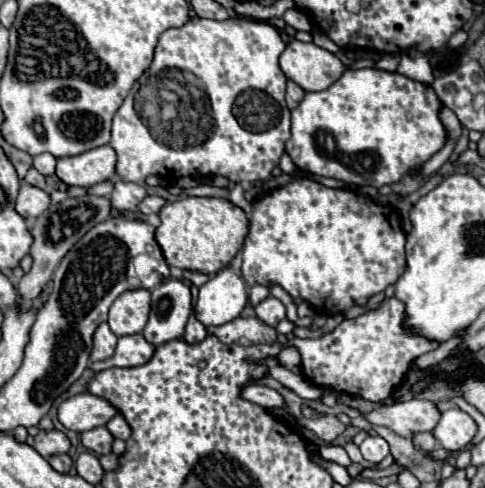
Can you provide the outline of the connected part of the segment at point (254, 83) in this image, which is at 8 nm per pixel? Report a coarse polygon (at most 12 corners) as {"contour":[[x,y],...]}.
{"contour":[[166,30],[114,114],[116,174],[264,182],[290,138],[286,44]]}

